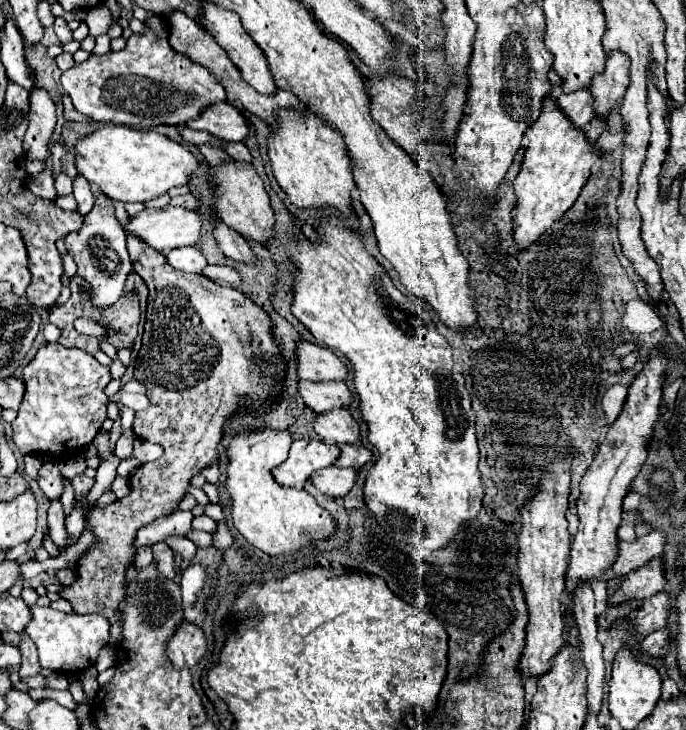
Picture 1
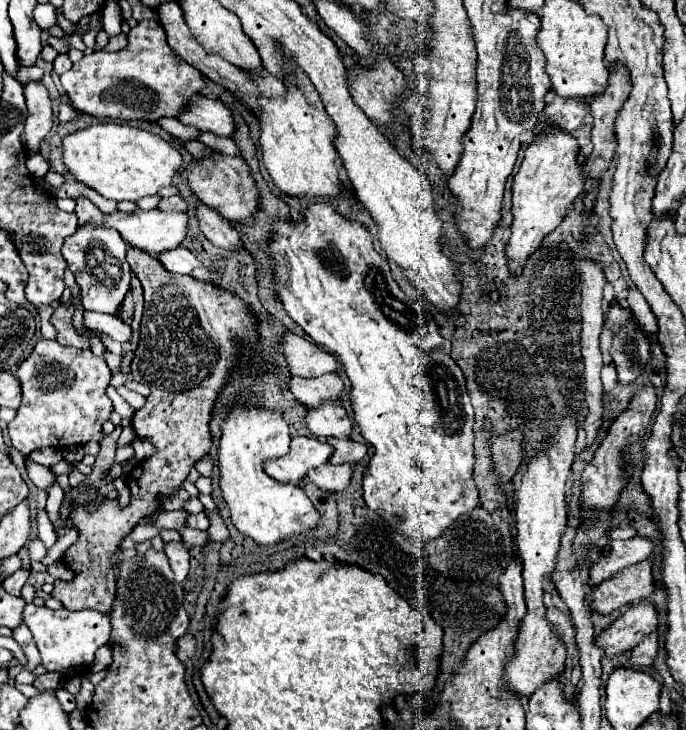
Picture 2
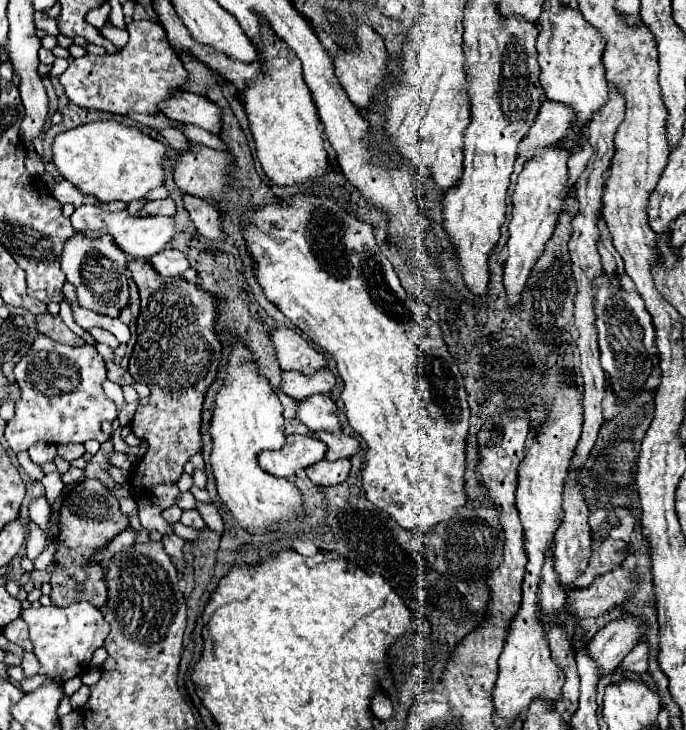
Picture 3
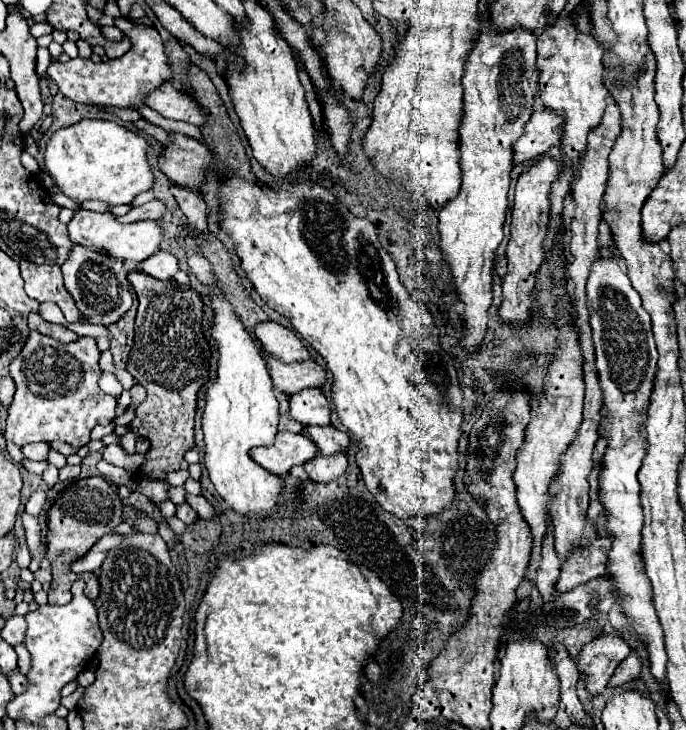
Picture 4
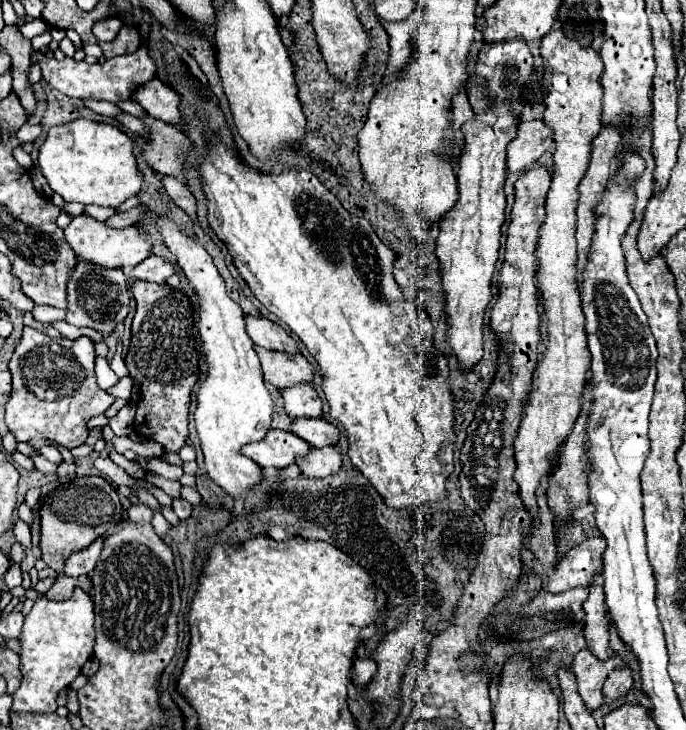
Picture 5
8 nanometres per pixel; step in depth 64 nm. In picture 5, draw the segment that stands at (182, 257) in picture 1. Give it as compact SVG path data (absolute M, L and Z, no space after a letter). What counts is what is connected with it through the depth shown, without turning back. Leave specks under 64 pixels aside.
M148 256L140 264L136 264L130 272L130 280L148 280L148 282L166 282L174 274L172 262L162 256Z

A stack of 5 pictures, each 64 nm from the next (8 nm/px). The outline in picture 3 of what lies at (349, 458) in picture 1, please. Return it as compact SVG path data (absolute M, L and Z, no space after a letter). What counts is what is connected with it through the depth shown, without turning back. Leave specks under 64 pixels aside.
M318 432L316 434L326 446L326 460L340 460L340 458L352 458L360 450L360 442L350 436L338 436L338 434L328 434L328 432Z

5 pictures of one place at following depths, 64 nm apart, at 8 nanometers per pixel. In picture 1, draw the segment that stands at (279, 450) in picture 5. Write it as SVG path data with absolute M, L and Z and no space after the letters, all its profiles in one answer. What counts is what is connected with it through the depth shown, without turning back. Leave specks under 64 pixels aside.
M294 440L290 456L272 470L276 482L284 488L302 488L312 472L328 468L340 456L340 448L322 440Z

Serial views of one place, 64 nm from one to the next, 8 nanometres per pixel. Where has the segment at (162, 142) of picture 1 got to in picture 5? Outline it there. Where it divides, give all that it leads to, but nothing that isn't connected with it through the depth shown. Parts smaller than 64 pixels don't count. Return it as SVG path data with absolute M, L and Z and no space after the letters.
M78 118L74 122L52 126L40 148L38 166L50 188L66 202L120 206L144 186L144 174L138 168L134 140L114 124Z

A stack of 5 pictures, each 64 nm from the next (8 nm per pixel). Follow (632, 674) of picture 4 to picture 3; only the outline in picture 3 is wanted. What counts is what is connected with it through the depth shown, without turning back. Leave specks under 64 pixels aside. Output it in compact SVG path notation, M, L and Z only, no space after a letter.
M640 642L624 660L622 660L622 670L628 672L646 672L648 670L648 654L650 654L650 644Z

